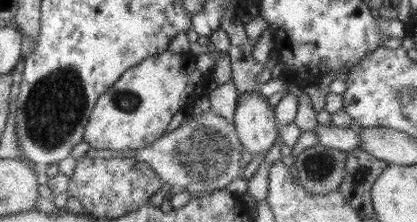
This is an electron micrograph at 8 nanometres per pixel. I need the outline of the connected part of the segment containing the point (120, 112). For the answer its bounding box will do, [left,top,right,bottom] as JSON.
[83,49,210,150]

